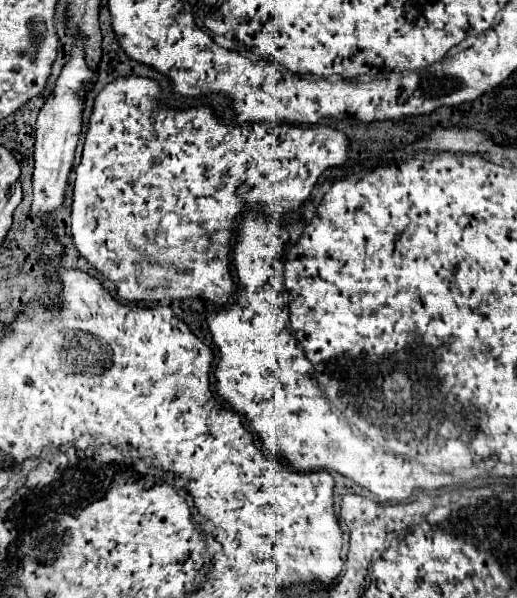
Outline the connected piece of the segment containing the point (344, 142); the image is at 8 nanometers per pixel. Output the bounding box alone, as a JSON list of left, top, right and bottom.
[73,76,349,304]

